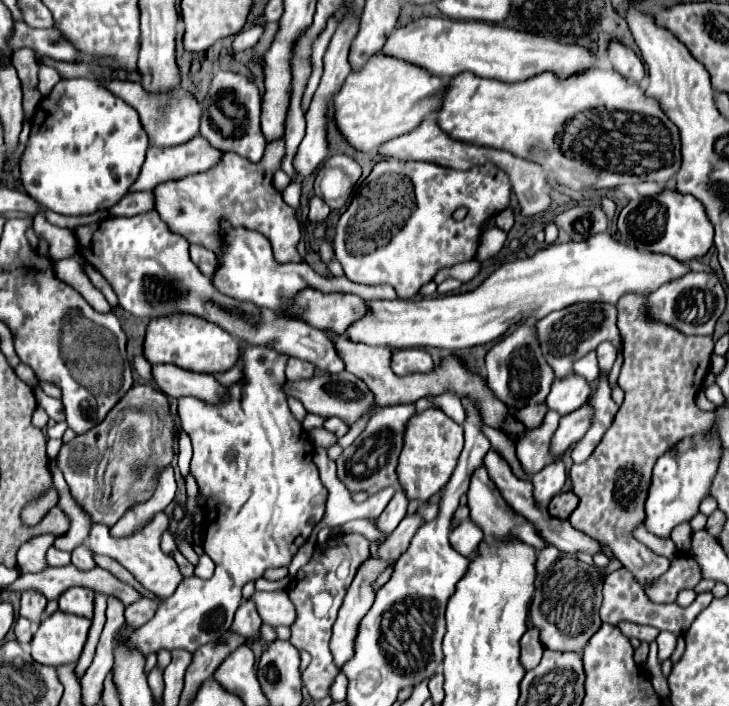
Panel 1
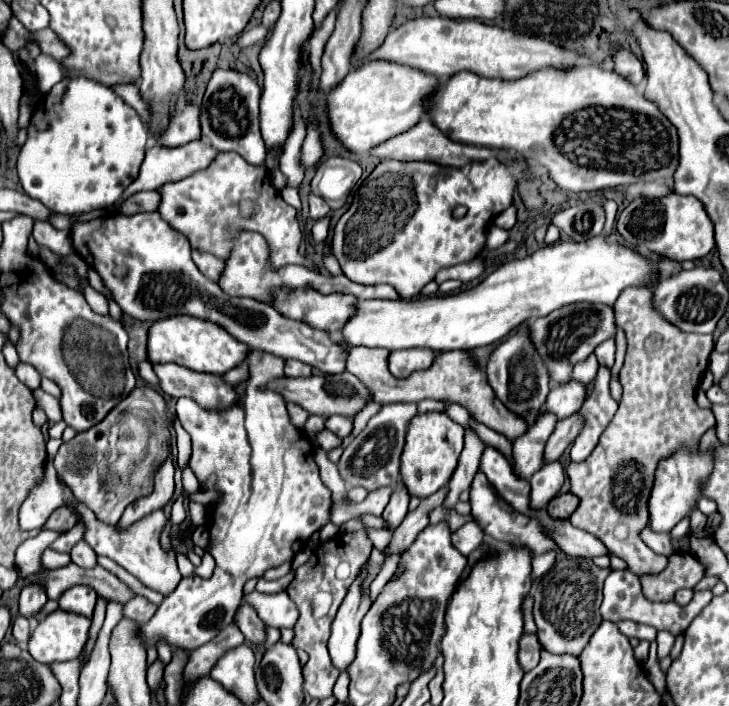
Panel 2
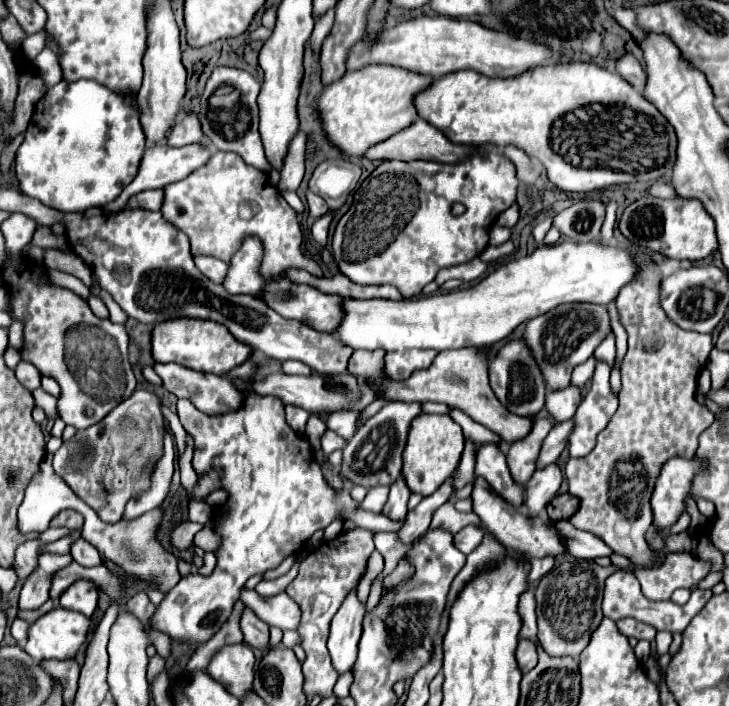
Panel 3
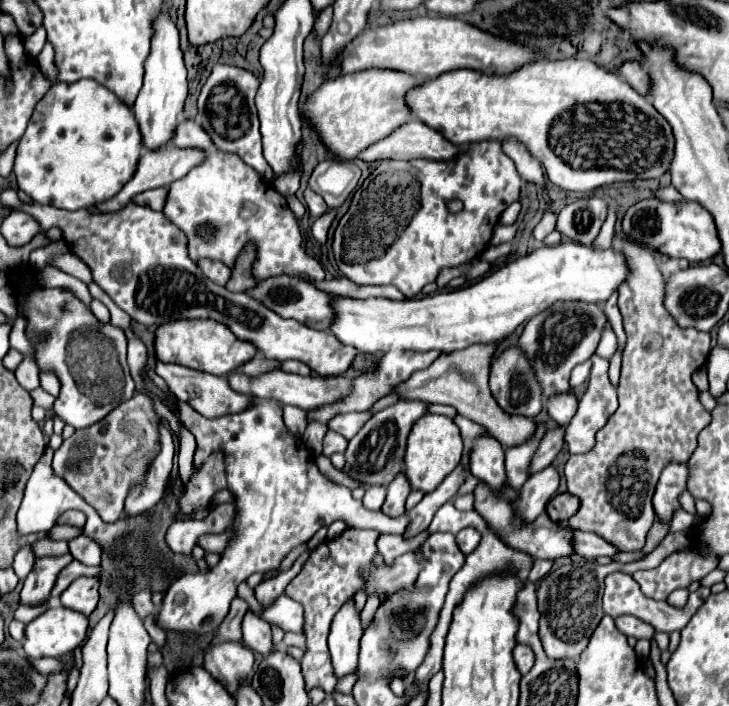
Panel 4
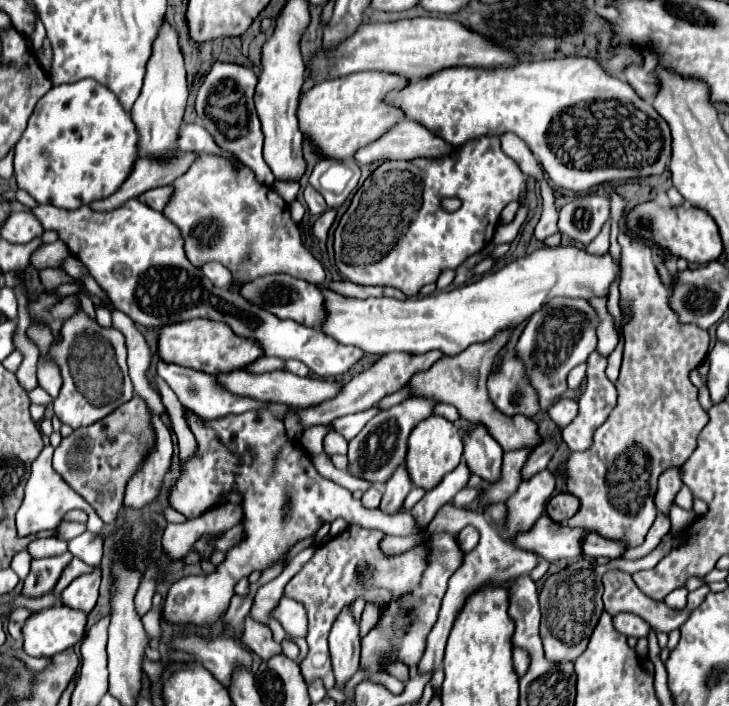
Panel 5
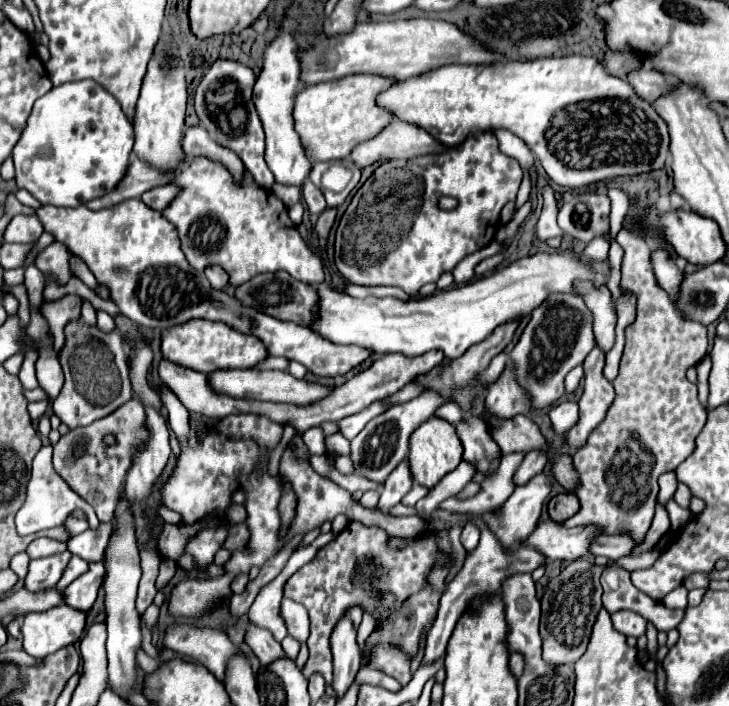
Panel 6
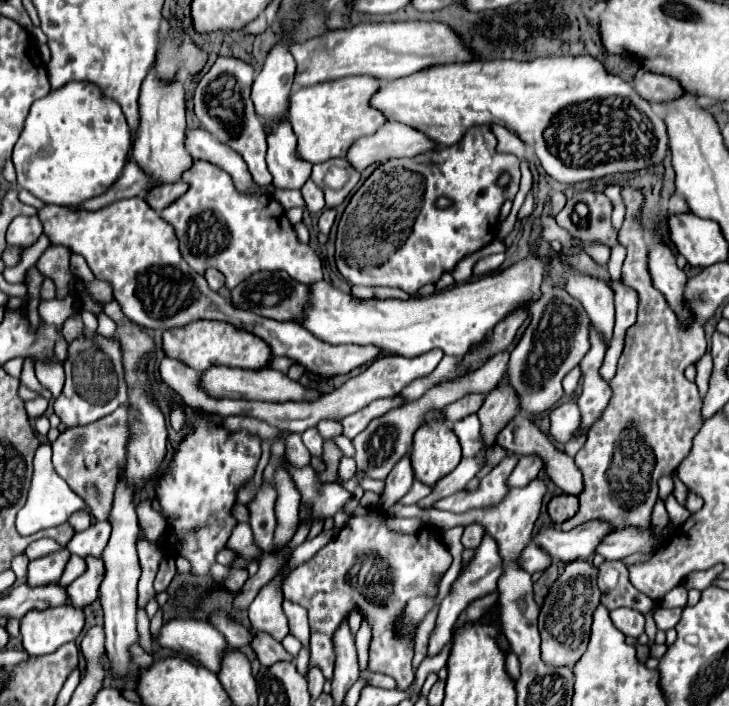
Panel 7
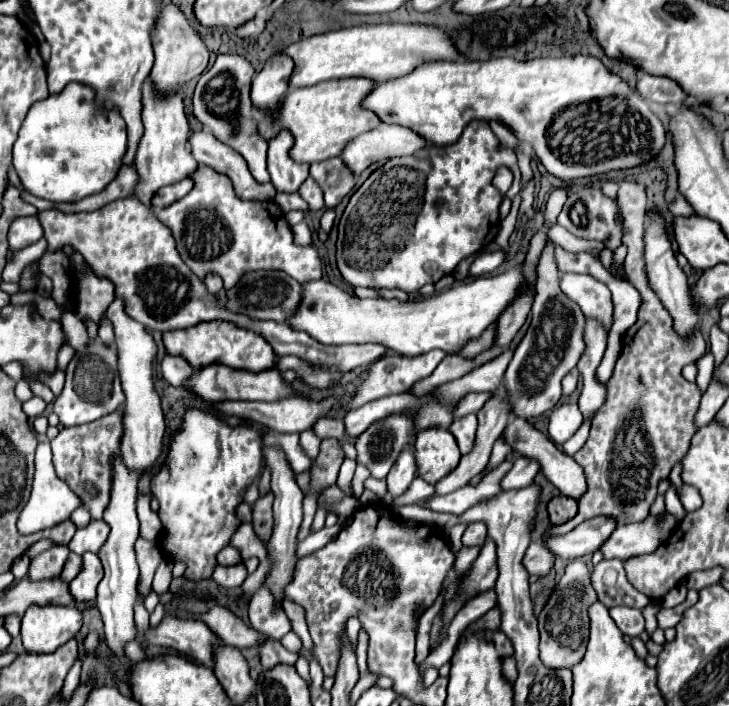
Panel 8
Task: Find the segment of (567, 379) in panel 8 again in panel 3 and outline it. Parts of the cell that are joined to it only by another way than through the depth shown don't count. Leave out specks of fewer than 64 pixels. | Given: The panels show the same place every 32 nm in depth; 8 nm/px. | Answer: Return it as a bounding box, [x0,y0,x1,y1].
[572,358,594,386]

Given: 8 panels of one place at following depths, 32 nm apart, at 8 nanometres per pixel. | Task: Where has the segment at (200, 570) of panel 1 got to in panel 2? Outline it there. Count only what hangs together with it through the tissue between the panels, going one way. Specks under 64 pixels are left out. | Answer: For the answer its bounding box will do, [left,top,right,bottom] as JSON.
[196,552,214,578]

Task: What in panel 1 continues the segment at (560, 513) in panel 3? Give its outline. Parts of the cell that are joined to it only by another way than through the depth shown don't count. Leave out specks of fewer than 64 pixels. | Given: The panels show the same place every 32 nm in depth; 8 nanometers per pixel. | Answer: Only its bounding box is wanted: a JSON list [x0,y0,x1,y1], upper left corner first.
[548,492,578,518]

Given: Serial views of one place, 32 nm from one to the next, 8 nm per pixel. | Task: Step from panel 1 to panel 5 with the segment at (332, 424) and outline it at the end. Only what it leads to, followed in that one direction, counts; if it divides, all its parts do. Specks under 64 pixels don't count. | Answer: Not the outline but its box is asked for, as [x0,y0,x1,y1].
[332,404,380,440]

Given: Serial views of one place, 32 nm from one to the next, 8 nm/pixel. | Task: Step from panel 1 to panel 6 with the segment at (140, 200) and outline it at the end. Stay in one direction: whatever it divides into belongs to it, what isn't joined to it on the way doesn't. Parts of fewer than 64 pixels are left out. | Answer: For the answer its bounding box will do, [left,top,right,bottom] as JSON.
[142,182,180,210]

